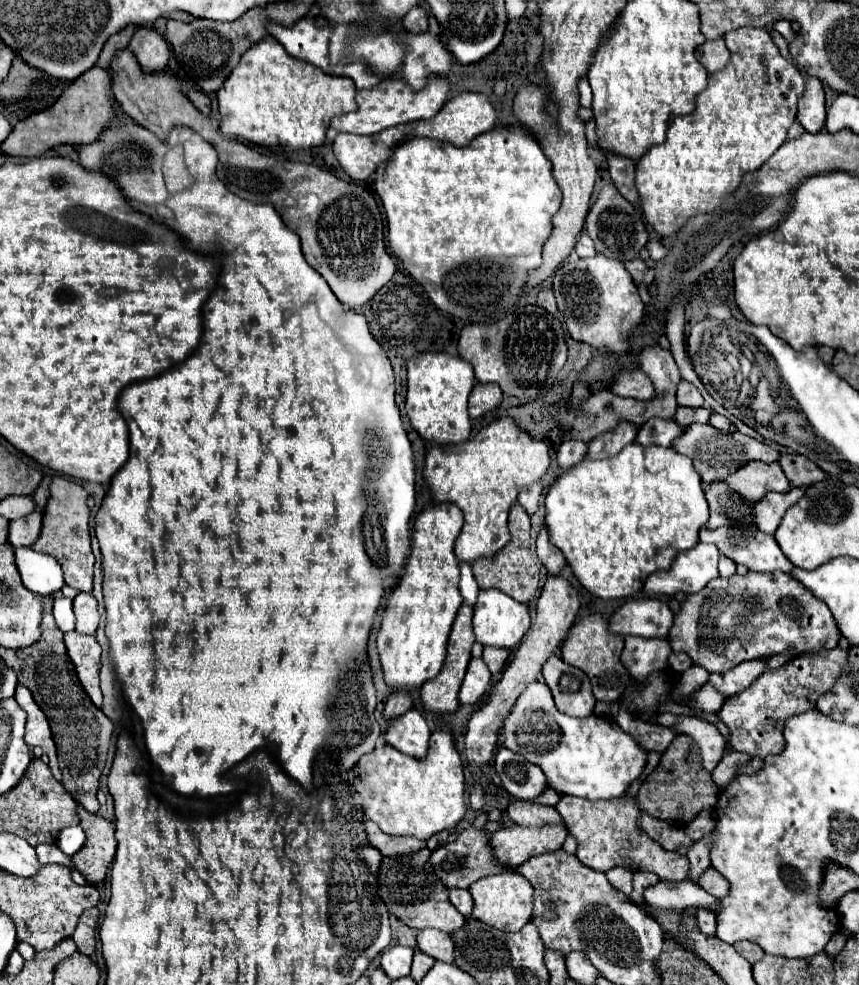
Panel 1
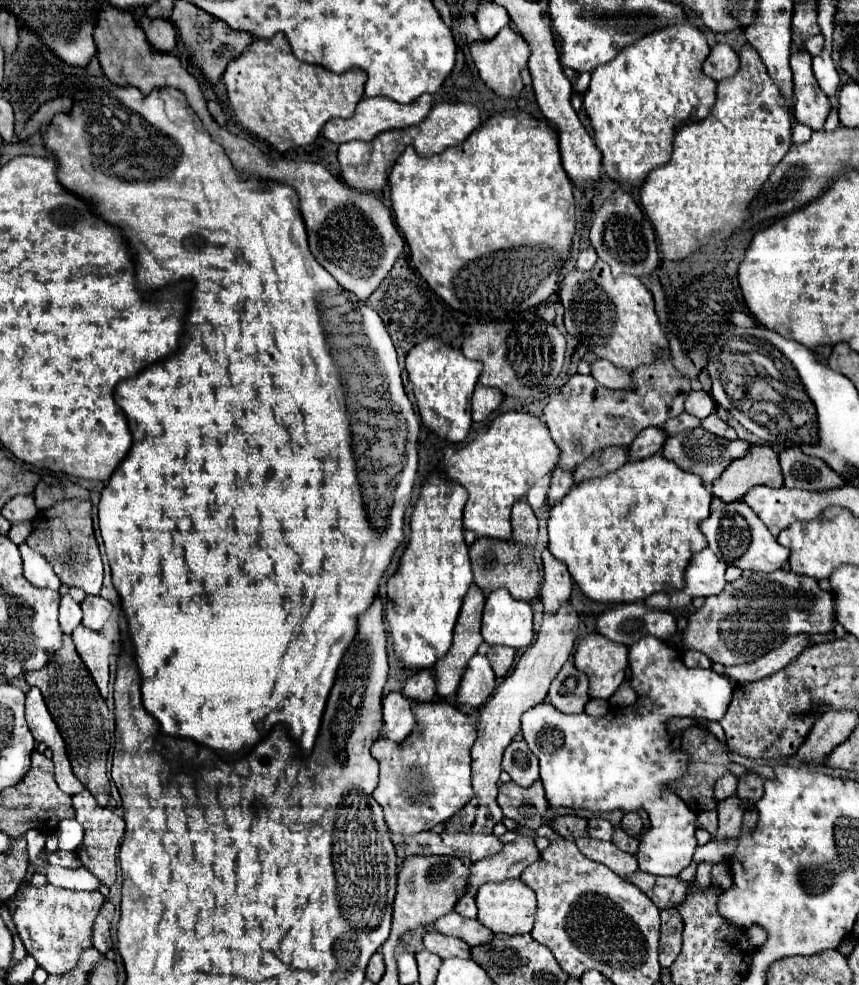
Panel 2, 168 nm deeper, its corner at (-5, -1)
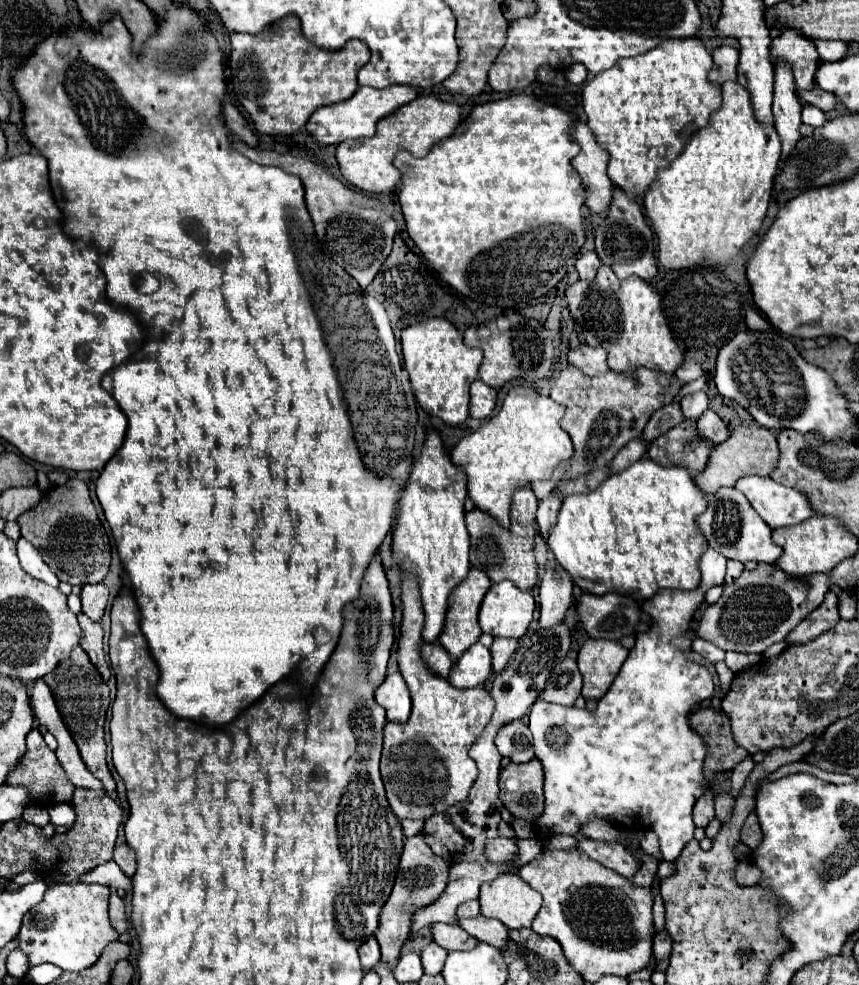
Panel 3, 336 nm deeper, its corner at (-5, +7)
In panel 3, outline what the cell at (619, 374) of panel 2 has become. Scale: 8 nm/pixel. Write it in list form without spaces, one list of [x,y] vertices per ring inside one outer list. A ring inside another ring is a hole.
[[[580,344],[578,348],[570,348],[566,358],[568,358],[568,364],[574,364],[578,370],[590,376],[596,376],[608,370],[604,348],[592,348],[588,344]]]

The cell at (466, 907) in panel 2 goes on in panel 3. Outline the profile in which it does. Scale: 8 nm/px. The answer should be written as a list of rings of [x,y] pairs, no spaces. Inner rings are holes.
[[[470,900],[470,902],[464,902],[460,908],[458,908],[458,920],[464,920],[464,918],[474,918],[480,914],[480,904],[478,900]]]

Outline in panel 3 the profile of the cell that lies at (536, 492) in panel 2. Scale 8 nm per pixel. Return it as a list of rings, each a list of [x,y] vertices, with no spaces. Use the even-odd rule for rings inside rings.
[[[566,366],[556,378],[550,396],[566,406],[566,414],[562,418],[562,428],[570,434],[574,442],[574,456],[562,462],[548,482],[532,482],[538,498],[548,496],[560,480],[586,476],[602,466],[608,466],[620,448],[624,448],[630,440],[642,436],[642,428],[648,418],[662,406],[670,404],[682,384],[672,374],[662,374],[648,368],[638,368],[634,376],[624,376],[618,372],[604,372],[598,376],[586,376],[578,372],[574,366]]]

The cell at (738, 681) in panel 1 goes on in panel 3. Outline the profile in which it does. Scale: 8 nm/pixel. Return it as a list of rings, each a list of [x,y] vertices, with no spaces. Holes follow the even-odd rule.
[[[828,592],[824,602],[806,618],[802,620],[802,624],[798,624],[798,628],[794,628],[794,632],[790,632],[790,636],[786,638],[786,642],[808,642],[814,640],[816,636],[820,636],[822,632],[828,632],[836,626],[836,622],[840,620],[838,614],[838,596],[834,592]]]

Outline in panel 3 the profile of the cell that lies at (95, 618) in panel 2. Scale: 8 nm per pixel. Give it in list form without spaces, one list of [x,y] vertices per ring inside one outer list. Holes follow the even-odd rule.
[[[104,582],[86,584],[82,586],[80,598],[82,598],[82,612],[94,622],[100,622],[106,602],[108,602],[108,586]]]

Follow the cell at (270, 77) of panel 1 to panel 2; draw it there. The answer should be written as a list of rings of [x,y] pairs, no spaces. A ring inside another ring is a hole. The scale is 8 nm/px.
[[[274,34],[272,38],[254,40],[242,52],[242,56],[226,68],[222,80],[226,84],[228,102],[230,102],[230,108],[232,108],[236,122],[242,128],[250,130],[254,136],[258,136],[260,140],[270,142],[276,150],[286,152],[286,150],[294,150],[298,146],[312,144],[322,134],[322,126],[330,118],[350,118],[356,110],[356,104],[364,96],[366,72],[348,70],[344,74],[334,74],[322,66],[300,62],[290,52],[290,44],[284,38],[284,34]]]

